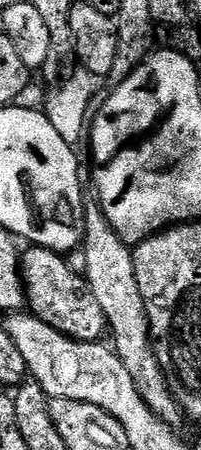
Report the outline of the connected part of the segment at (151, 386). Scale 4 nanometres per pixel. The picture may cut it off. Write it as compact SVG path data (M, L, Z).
M79 166L78 176L82 182L82 214L84 216L84 234L80 244L80 252L86 258L84 278L92 289L100 309L104 309L104 317L109 334L114 334L112 349L124 361L124 369L132 373L132 381L136 381L136 389L140 397L144 397L144 405L152 409L152 413L160 421L170 427L181 428L184 423L182 407L176 401L164 373L160 369L160 361L154 356L154 344L150 342L150 326L148 313L144 309L144 297L140 297L140 285L136 285L136 269L131 248L112 229L106 215L102 211L102 203L94 190L94 172L89 166Z

